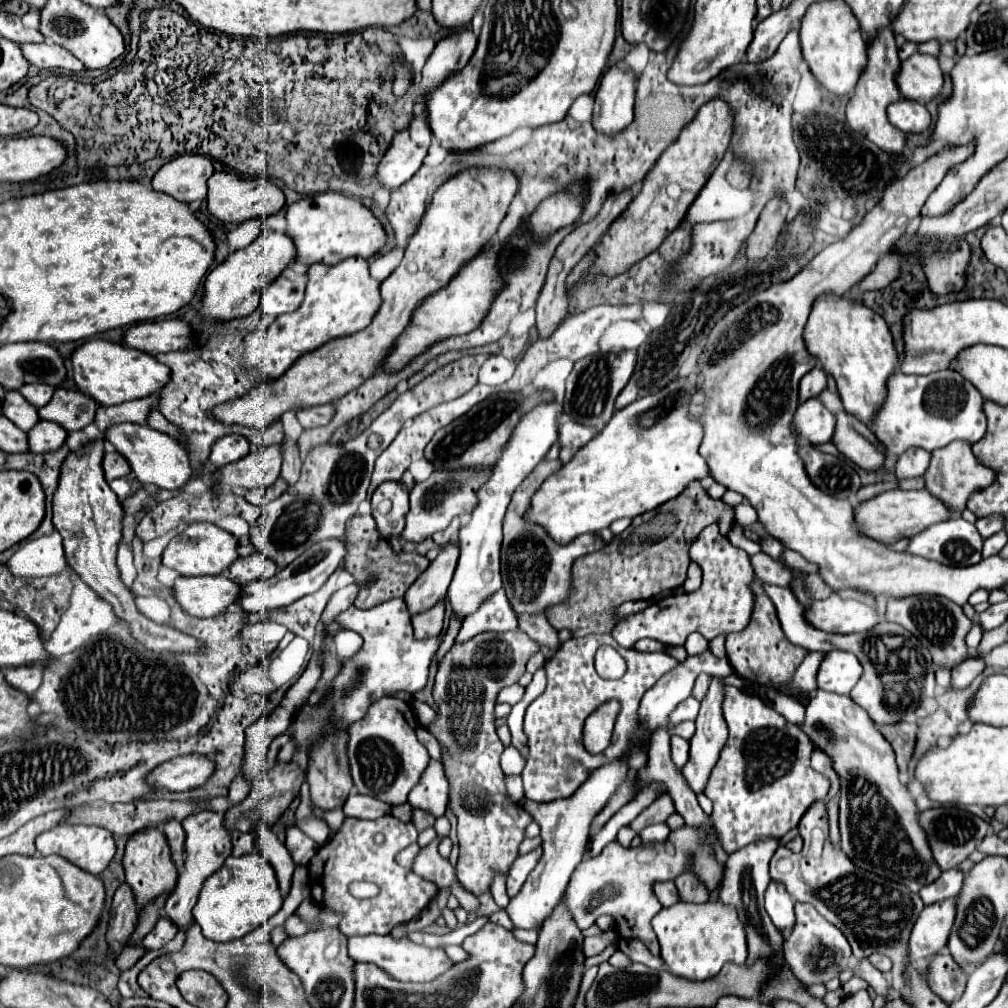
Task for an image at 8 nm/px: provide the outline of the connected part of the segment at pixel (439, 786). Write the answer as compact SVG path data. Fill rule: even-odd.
M431 759L427 771L423 771L423 779L411 789L408 803L417 809L431 813L433 817L445 815L447 809L447 779L443 773L443 765L437 759Z

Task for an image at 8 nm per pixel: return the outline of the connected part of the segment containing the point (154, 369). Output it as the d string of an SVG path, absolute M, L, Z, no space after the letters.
M91 339L83 343L71 357L73 379L77 387L91 395L99 405L119 405L125 401L149 397L165 387L169 379L169 367L159 363L153 355L141 353L139 349L123 347L119 343L109 343L103 339Z

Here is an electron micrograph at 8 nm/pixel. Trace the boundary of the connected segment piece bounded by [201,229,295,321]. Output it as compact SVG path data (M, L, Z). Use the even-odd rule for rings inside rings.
M263 231L251 245L231 253L221 265L217 265L205 281L205 297L201 315L213 321L229 321L235 317L245 317L259 307L259 297L263 287L277 279L285 267L295 261L295 243L287 233Z

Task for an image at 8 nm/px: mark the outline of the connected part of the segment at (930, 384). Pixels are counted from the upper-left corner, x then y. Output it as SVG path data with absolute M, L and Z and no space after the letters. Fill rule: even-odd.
M945 369L929 375L905 375L901 371L887 379L887 399L883 407L871 419L871 431L885 445L887 467L885 473L893 473L899 455L905 449L919 447L925 451L935 451L949 445L955 439L977 443L987 429L987 419L983 413L983 397L975 387L965 381L957 371Z

